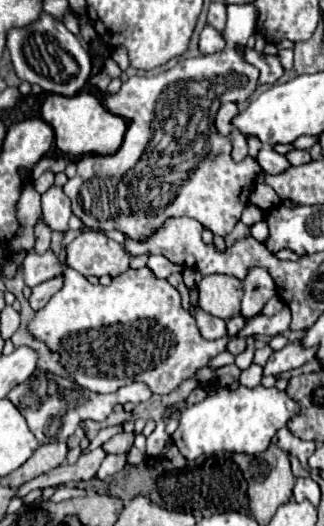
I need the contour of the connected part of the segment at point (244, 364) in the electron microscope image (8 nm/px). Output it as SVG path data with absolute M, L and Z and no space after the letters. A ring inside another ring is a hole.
M250 336L250 338L246 340L246 350L236 356L236 366L238 366L240 370L246 370L246 368L252 364L252 360L254 360L254 336Z

